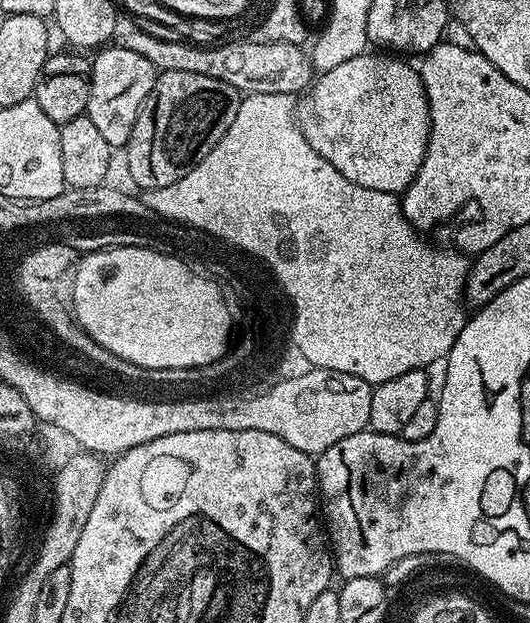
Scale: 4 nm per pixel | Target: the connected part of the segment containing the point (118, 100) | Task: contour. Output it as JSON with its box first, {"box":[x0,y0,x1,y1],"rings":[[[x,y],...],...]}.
{"box":[86,44,156,148],"rings":[[[107,44],[91,58],[91,87],[86,115],[101,132],[105,144],[112,148],[126,147],[133,124],[137,124],[137,112],[141,112],[156,77],[155,66],[149,64],[145,56],[129,52],[129,48]]]}

